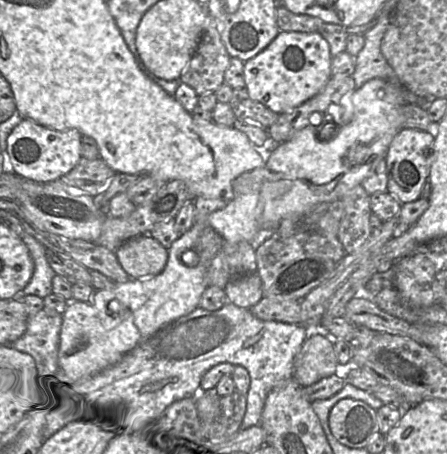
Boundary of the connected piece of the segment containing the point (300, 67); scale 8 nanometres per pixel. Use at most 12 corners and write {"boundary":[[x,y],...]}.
{"boundary":[[280,31],[244,63],[252,100],[280,115],[332,77],[319,32]]}

